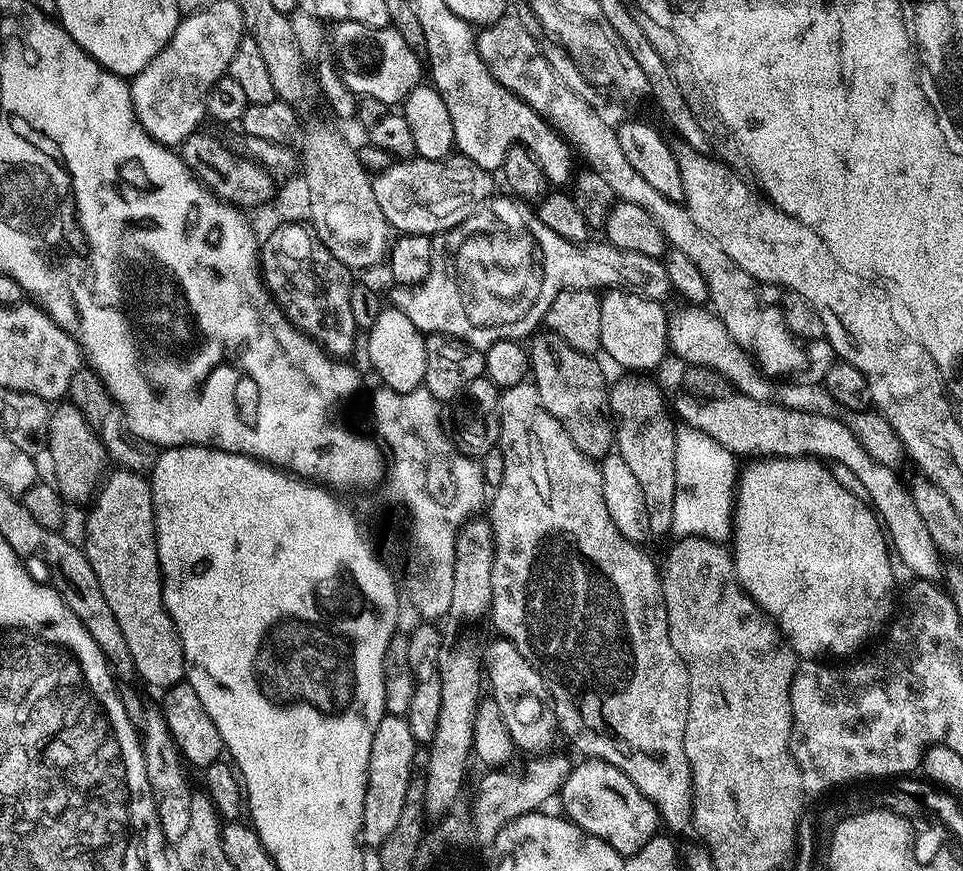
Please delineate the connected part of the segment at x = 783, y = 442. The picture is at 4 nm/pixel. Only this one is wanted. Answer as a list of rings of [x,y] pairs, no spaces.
[[[680,394],[676,400],[675,415],[684,419],[687,427],[694,428],[718,442],[728,452],[736,453],[737,457],[752,456],[748,458],[819,458],[821,461],[833,460],[836,466],[850,470],[858,482],[862,482],[862,493],[870,501],[871,507],[880,518],[885,533],[890,541],[893,553],[913,572],[916,580],[939,581],[942,576],[942,554],[937,551],[930,538],[930,530],[926,530],[926,522],[922,522],[922,514],[918,514],[918,506],[914,506],[914,498],[907,483],[900,481],[897,470],[891,464],[878,462],[866,452],[866,446],[858,442],[858,438],[851,432],[847,423],[836,416],[824,416],[821,412],[803,412],[793,408],[784,408],[780,404],[763,404],[754,402],[754,398],[746,398],[733,394],[726,398],[699,401],[695,396]]]

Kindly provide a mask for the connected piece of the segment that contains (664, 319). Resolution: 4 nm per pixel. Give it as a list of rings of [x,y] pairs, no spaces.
[[[608,290],[600,296],[602,306],[602,342],[600,347],[603,355],[608,355],[616,364],[624,368],[633,368],[633,373],[648,374],[651,368],[656,368],[664,360],[664,355],[669,355],[668,322],[669,313],[664,313],[664,304],[658,300],[647,300],[637,292],[627,290]]]

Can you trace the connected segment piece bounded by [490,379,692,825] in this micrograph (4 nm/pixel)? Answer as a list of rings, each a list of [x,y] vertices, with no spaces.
[[[526,379],[518,386],[510,386],[500,393],[498,421],[500,420],[500,441],[498,447],[504,459],[504,482],[491,493],[492,529],[496,539],[496,561],[492,567],[492,610],[490,620],[496,623],[496,632],[501,637],[511,640],[526,662],[541,675],[551,696],[551,709],[555,715],[555,723],[559,731],[564,731],[572,739],[572,744],[584,758],[610,762],[610,766],[618,766],[634,786],[646,798],[652,800],[657,812],[660,813],[665,825],[672,824],[679,816],[691,817],[692,814],[692,771],[686,758],[684,739],[686,738],[686,718],[690,698],[688,697],[688,675],[682,658],[670,646],[668,633],[668,615],[664,605],[664,595],[660,585],[658,564],[643,552],[641,545],[635,540],[627,540],[614,526],[610,518],[610,510],[606,510],[606,498],[602,498],[602,474],[597,461],[593,457],[582,454],[574,442],[570,442],[570,434],[542,406],[542,398],[538,394],[535,383]]]

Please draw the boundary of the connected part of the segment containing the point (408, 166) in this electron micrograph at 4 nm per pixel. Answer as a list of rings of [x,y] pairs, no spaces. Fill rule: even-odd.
[[[453,154],[447,160],[397,159],[386,171],[372,176],[372,185],[382,214],[397,233],[433,237],[470,218],[470,214],[493,195],[494,189],[488,180],[491,180],[489,173],[483,168],[464,156]]]

